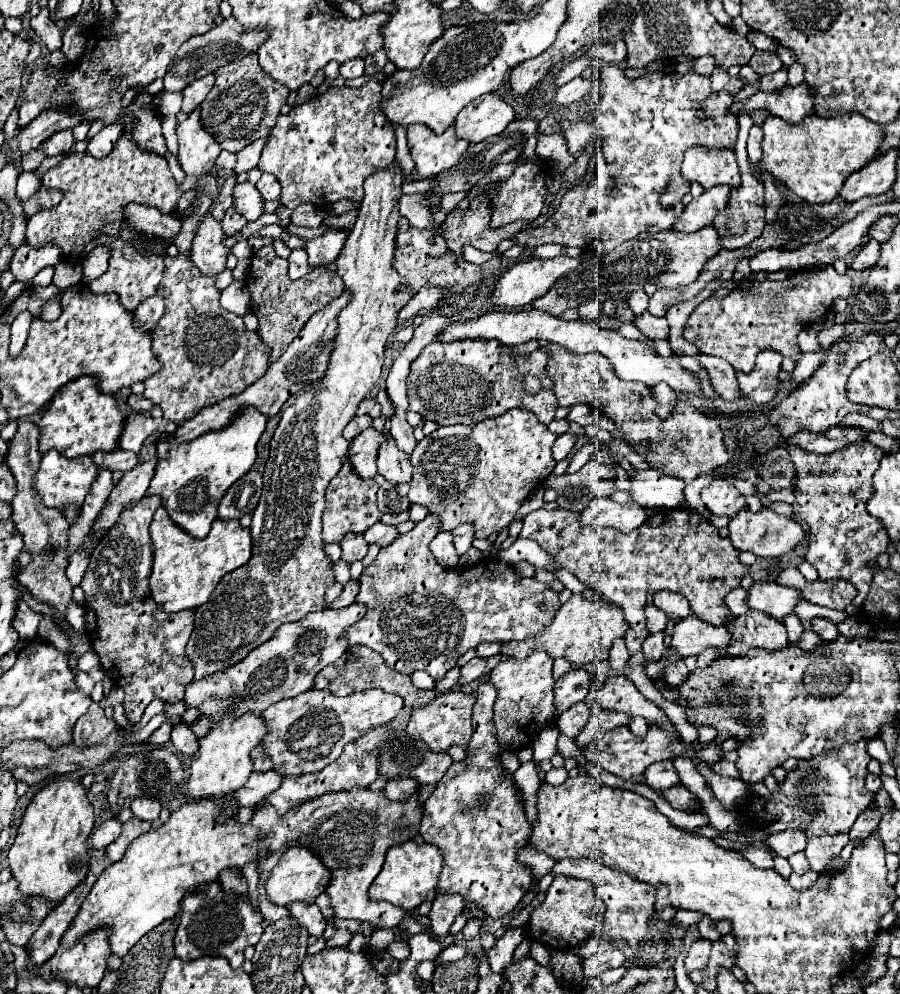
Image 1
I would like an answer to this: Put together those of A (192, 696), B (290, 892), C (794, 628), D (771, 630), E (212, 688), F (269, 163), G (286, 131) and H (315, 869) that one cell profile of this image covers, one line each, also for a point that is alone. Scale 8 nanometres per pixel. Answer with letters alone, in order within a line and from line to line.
A E
B H
C
D
F G

